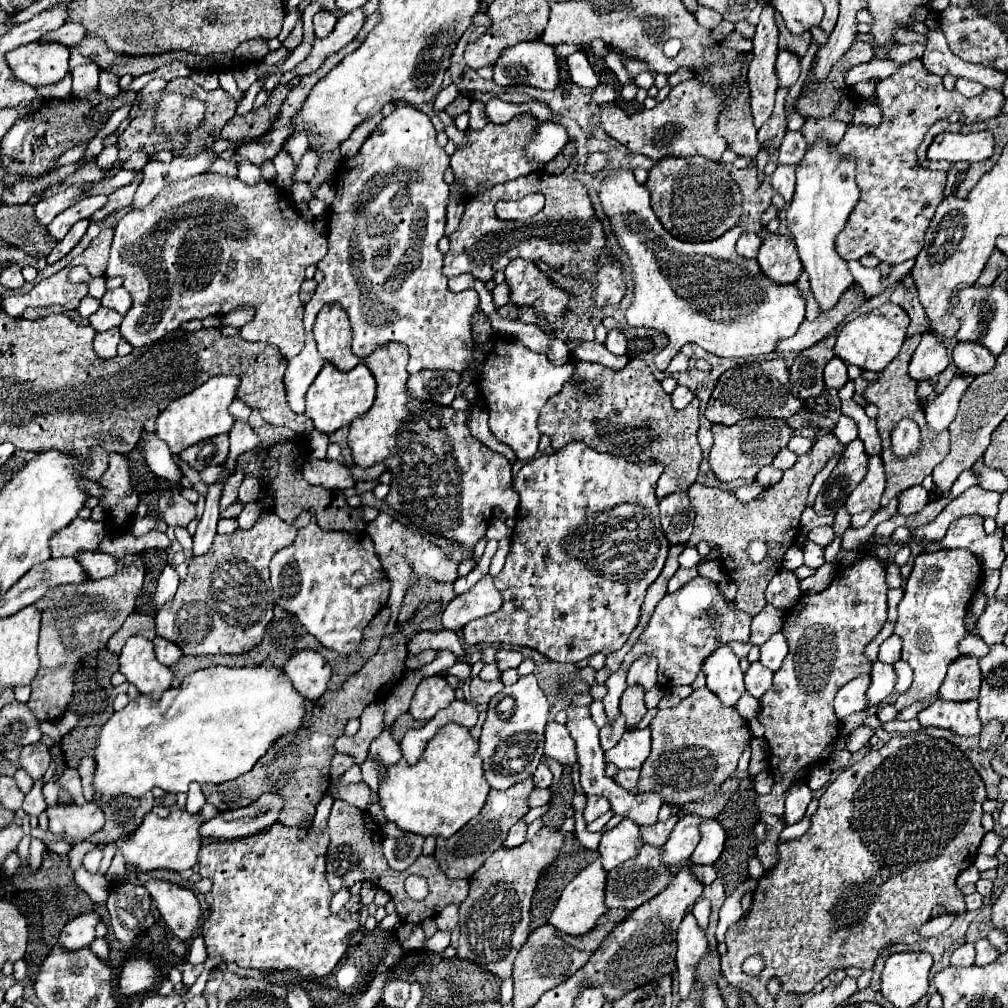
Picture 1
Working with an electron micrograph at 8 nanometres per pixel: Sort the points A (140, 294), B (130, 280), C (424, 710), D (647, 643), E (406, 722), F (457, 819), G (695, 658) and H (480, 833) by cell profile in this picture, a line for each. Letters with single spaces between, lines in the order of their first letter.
A B
C
D G
E
F
H

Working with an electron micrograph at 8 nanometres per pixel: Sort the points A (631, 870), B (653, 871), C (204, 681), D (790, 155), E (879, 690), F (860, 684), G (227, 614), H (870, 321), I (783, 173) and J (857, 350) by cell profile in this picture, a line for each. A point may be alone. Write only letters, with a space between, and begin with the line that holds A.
A B
C
D
E
F
G
H J
I

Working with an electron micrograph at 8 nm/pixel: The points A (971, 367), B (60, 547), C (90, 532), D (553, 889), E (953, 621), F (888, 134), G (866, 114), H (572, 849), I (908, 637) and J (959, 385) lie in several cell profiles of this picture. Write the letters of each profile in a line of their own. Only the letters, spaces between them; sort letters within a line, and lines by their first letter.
A
B C
D H
E I
F
G
J

